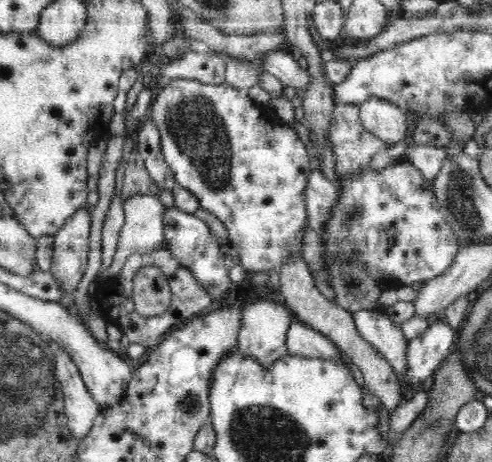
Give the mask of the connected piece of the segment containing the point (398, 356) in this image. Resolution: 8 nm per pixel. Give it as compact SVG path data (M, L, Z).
M366 310L352 312L353 321L363 339L375 346L380 354L399 374L407 371L407 341L401 332L401 324L396 324L389 316Z

